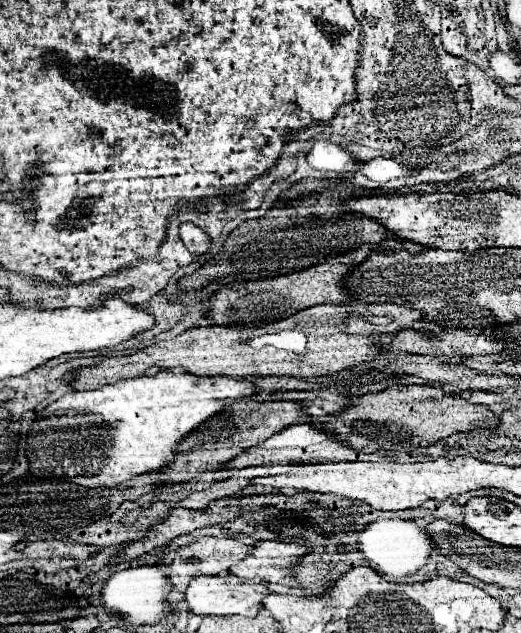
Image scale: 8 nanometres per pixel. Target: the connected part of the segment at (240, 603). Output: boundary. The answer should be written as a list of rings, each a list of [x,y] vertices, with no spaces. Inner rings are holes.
[[[232,575],[194,577],[184,591],[184,603],[188,605],[188,611],[196,615],[256,615],[266,593],[268,589],[264,585],[248,585]]]

